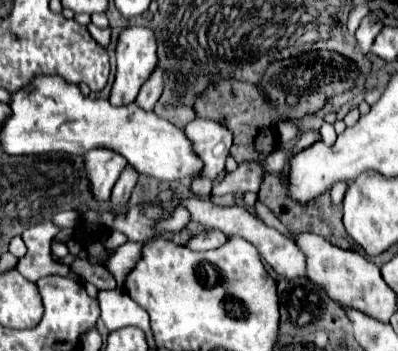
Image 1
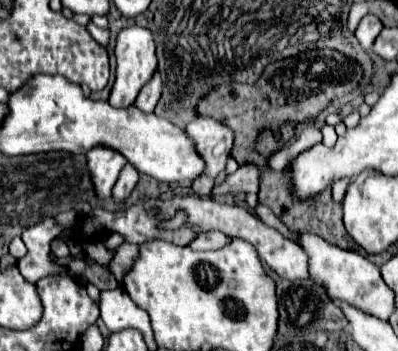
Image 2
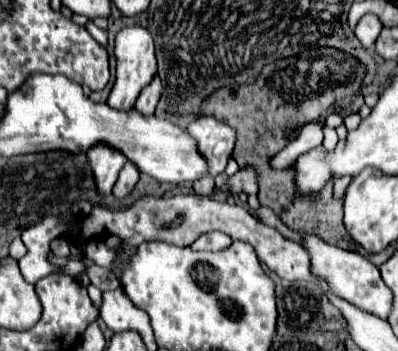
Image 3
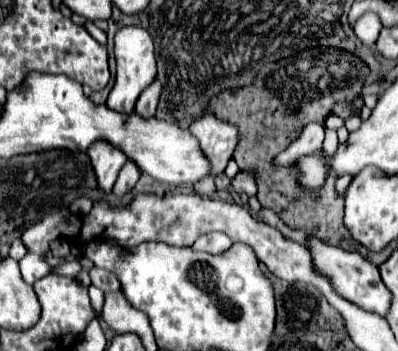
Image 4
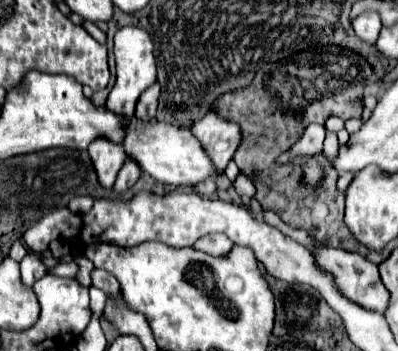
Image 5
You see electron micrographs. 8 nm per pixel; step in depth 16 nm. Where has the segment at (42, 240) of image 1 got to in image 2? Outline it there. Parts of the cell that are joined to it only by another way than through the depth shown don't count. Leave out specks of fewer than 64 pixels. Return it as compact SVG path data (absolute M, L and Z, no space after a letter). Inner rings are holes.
M46 218L22 232L28 254L18 260L18 268L28 282L36 282L48 274L66 274L66 268L50 262L50 242L64 230L54 218Z

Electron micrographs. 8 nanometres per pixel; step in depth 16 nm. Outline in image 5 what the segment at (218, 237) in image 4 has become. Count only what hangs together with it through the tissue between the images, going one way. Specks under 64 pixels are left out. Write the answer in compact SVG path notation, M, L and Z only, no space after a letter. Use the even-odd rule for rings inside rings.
M206 236L204 240L198 240L194 244L196 250L206 252L210 256L226 256L232 250L232 242L226 236Z

